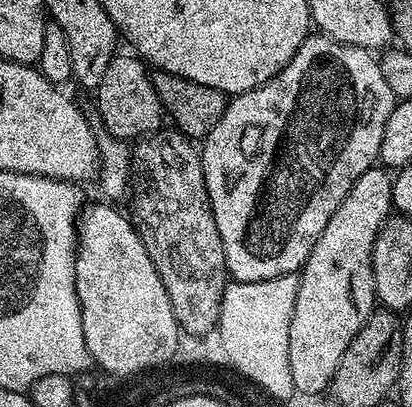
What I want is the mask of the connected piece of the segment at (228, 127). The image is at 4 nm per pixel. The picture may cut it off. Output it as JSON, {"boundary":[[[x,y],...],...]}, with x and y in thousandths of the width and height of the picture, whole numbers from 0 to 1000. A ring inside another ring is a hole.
{"boundary":[[[777,81],[752,84],[716,130],[716,140],[665,194],[650,194],[633,214],[621,214],[617,224],[602,224],[595,233],[558,241],[536,292],[493,339],[483,361],[493,435],[502,455],[512,514],[522,523],[522,553],[532,553],[532,582],[541,582],[546,654],[553,673],[573,693],[648,690],[658,681],[728,668],[760,619],[760,604],[767,602],[772,582],[789,570],[799,536],[816,523],[818,509],[835,494],[857,450],[917,398],[930,327],[939,317],[939,297],[959,260],[959,236],[949,211],[942,209],[939,192],[930,189],[922,152],[913,143],[905,147],[896,135],[903,133],[888,118],[816,106],[796,86]]]}

